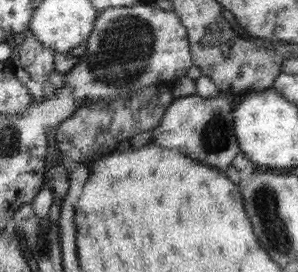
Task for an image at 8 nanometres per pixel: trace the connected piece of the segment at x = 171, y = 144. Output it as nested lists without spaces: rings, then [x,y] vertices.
[[[218,94],[204,98],[200,95],[176,96],[168,106],[161,122],[153,129],[151,143],[178,150],[207,166],[227,170],[241,151],[234,133],[234,102],[230,95]]]

